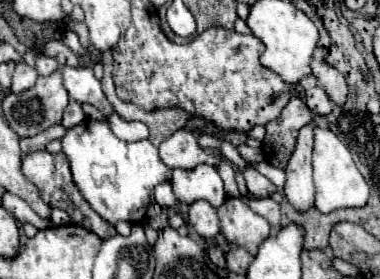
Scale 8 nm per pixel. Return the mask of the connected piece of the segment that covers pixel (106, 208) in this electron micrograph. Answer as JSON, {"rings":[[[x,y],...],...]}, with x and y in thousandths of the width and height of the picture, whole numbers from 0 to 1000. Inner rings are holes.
{"rings":[[[224,430],[208,452],[176,466],[161,509],[166,552],[187,588],[197,667],[234,738],[297,810],[318,789],[350,803],[376,796],[408,667],[450,638],[450,602],[424,581],[413,523],[403,523],[392,502],[324,509],[292,473],[276,430]]]}

